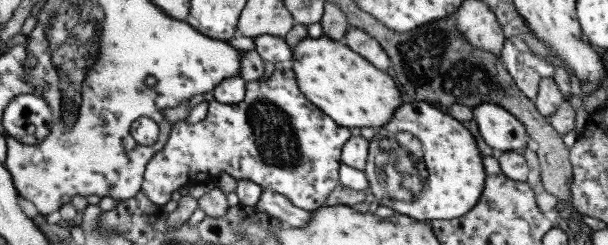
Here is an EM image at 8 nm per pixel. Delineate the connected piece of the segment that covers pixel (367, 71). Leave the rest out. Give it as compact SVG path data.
M320 35L317 38L306 36L304 40L300 40L298 44L292 46L291 50L293 58L287 68L292 69L298 89L302 91L308 101L318 107L338 126L348 129L366 127L377 130L392 118L392 112L398 106L404 104L398 86L394 84L394 80L386 72L378 70L362 56L352 52L339 41L332 40L324 35Z

